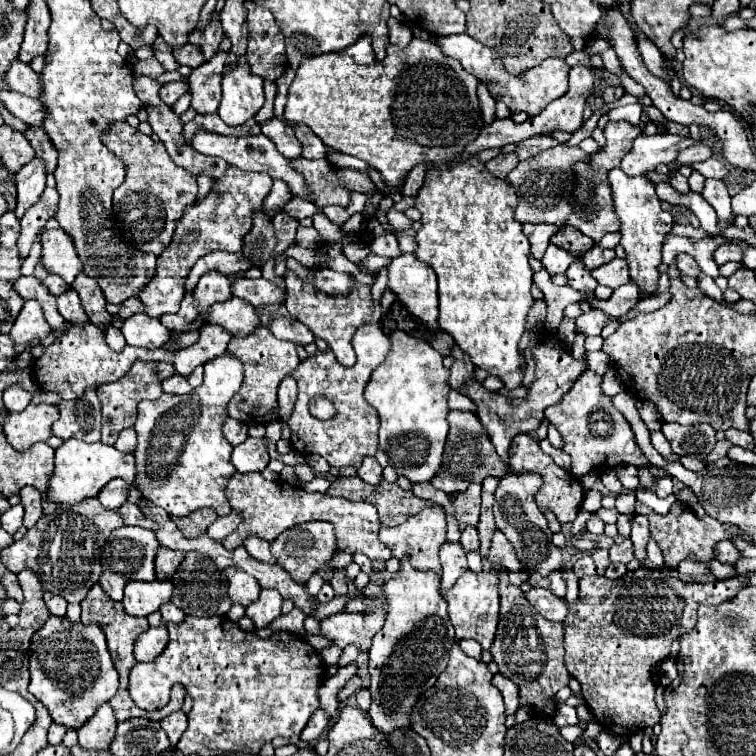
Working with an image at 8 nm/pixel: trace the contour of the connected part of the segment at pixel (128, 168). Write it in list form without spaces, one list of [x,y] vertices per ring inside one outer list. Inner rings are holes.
[[[113,122],[101,138],[103,138],[103,144],[115,156],[119,156],[127,174],[123,184],[113,194],[115,220],[123,224],[121,228],[125,232],[125,238],[135,248],[143,252],[153,252],[159,256],[171,242],[175,224],[179,222],[183,208],[195,202],[195,196],[197,196],[195,176],[189,170],[177,166],[169,158],[161,142],[151,140],[149,136],[141,134],[137,128],[129,126],[127,122]]]

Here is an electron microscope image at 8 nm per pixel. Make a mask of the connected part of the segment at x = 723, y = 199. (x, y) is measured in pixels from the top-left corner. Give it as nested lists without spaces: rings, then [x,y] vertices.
[[[705,180],[705,188],[703,188],[701,194],[715,208],[715,212],[721,220],[733,218],[731,196],[727,194],[727,186],[725,186],[723,180]]]

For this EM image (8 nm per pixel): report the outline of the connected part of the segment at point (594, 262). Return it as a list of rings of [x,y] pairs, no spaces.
[[[593,246],[591,250],[587,250],[585,254],[583,254],[583,264],[589,268],[589,270],[593,270],[593,268],[599,268],[599,266],[603,266],[603,264],[607,264],[609,260],[613,260],[615,258],[615,250],[607,250],[607,248],[601,248],[601,246]]]

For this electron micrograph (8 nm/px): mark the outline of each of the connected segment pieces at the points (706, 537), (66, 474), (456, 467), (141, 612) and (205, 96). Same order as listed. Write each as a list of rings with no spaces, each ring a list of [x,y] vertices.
[[[635,502],[635,514],[643,514],[649,518],[649,530],[651,530],[651,538],[657,542],[657,546],[661,548],[663,552],[663,558],[665,558],[665,564],[669,568],[677,568],[679,562],[687,560],[689,556],[693,556],[695,560],[699,562],[707,562],[707,560],[713,560],[715,554],[713,554],[713,548],[717,542],[721,540],[731,540],[733,536],[741,536],[743,540],[747,540],[749,544],[753,544],[751,536],[743,534],[739,528],[735,526],[729,526],[729,524],[721,524],[719,520],[711,518],[711,516],[705,516],[705,518],[697,518],[695,512],[691,510],[691,506],[683,504],[683,502],[673,502],[669,514],[665,516],[659,516],[655,514],[651,508],[647,508],[645,504],[641,502]]]
[[[67,440],[55,450],[55,470],[49,478],[47,498],[55,504],[77,504],[85,498],[93,498],[101,492],[101,488],[113,478],[135,478],[135,460],[131,454],[119,452],[115,446],[107,446],[103,442],[85,444],[81,440]]]
[[[451,410],[449,416],[449,436],[445,442],[445,452],[443,452],[443,464],[441,470],[433,476],[431,484],[447,494],[463,492],[471,482],[481,484],[487,476],[493,478],[503,478],[509,472],[509,466],[497,456],[495,446],[491,444],[481,420],[473,412],[461,412],[461,410]]]
[[[169,580],[153,582],[127,582],[123,608],[129,616],[149,616],[159,610],[161,604],[169,602],[173,594],[173,584]]]
[[[227,52],[215,54],[209,62],[192,70],[188,77],[191,90],[191,108],[199,114],[215,114],[221,100],[221,70],[225,66]]]

